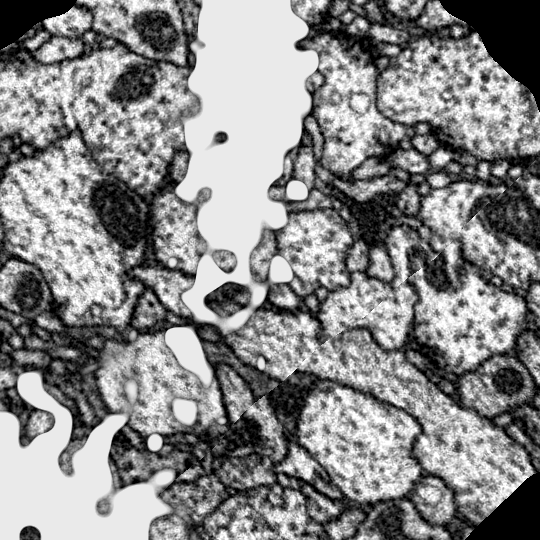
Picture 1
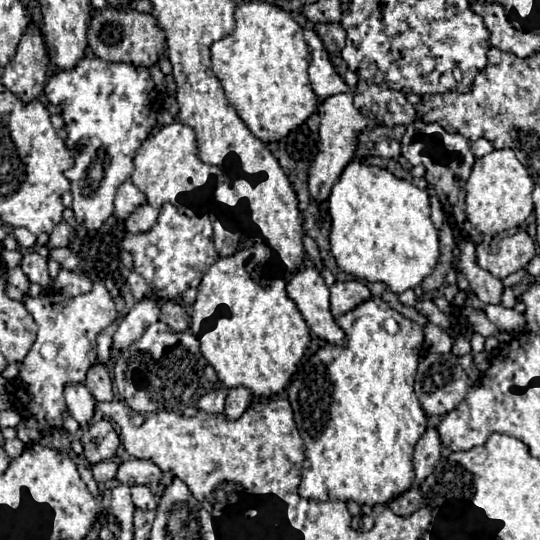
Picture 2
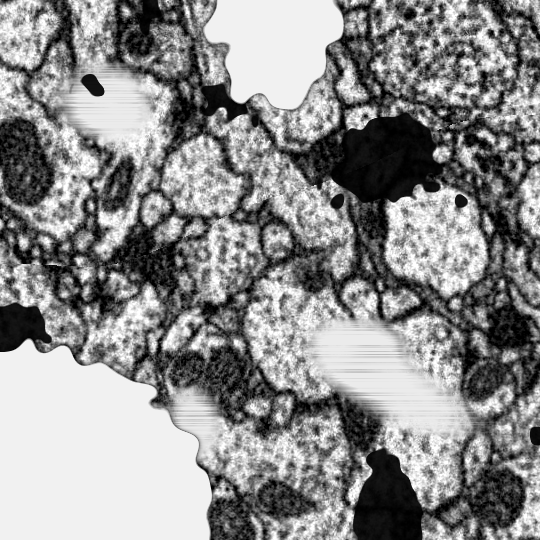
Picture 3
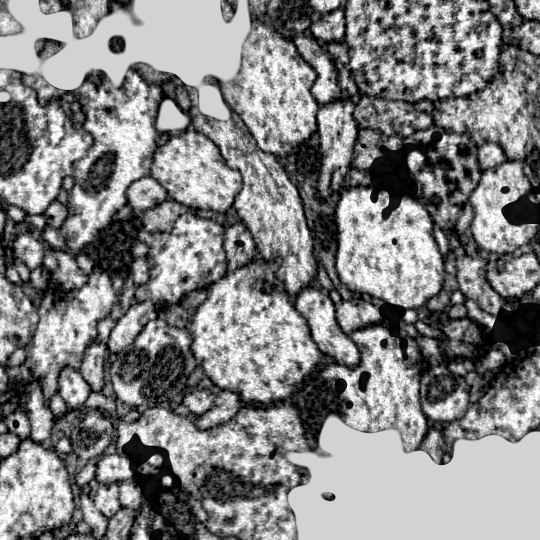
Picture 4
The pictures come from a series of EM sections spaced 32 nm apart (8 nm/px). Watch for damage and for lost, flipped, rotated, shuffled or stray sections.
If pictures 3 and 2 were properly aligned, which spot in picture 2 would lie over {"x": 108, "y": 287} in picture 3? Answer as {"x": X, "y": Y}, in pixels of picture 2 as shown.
{"x": 58, "y": 285}

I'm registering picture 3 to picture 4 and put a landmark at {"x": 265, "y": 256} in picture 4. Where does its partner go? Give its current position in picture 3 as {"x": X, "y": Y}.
{"x": 307, "y": 252}

